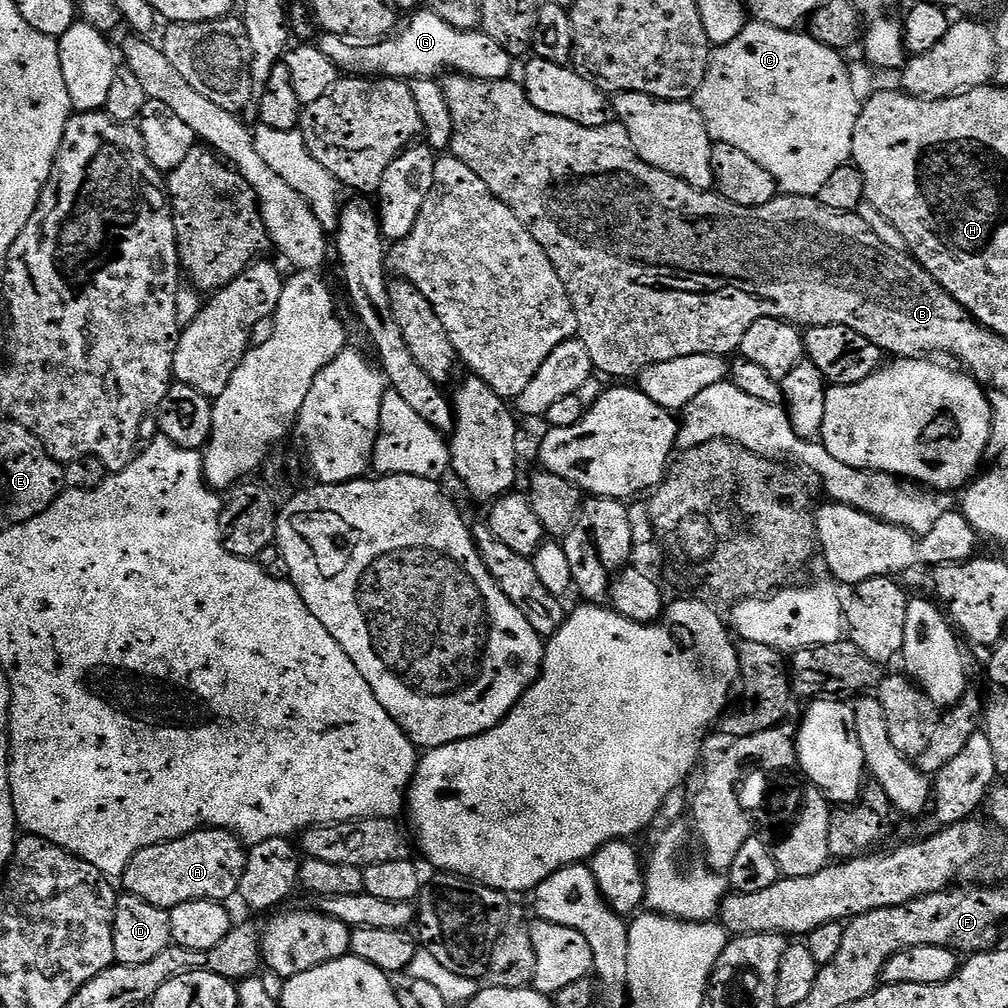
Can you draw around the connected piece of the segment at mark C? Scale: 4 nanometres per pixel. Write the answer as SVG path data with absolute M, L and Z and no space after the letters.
M750 22L742 30L742 34L738 34L738 38L734 38L734 42L721 44L713 51L712 61L708 63L706 70L706 78L702 82L702 86L698 86L696 91L694 103L698 114L702 114L702 118L706 122L708 137L717 144L734 146L737 150L742 150L742 154L754 158L754 162L758 162L758 166L762 166L762 170L766 170L766 174L770 174L776 179L776 187L781 193L790 196L817 197L822 186L829 181L830 174L833 174L834 170L838 170L839 167L847 165L852 159L854 122L858 122L862 101L854 96L848 64L842 57L844 56L839 51L823 45L822 42L816 41L815 38L803 31L775 28L769 24Z

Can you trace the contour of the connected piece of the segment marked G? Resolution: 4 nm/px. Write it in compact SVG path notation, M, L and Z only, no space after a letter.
M422 8L405 27L403 25L394 35L374 44L354 43L347 37L332 33L323 33L321 37L318 46L322 52L334 61L341 73L354 78L413 80L417 77L432 78L449 70L459 75L478 77L479 80L505 80L512 74L512 65L514 65L513 57L496 40L492 40L480 30L465 30L450 26L429 8Z

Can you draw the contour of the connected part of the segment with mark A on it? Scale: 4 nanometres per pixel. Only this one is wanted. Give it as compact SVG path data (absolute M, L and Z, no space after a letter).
M199 828L177 840L167 840L165 844L138 850L124 871L123 891L150 902L150 906L165 910L195 900L228 902L240 891L247 861L246 848L239 836L226 828Z

